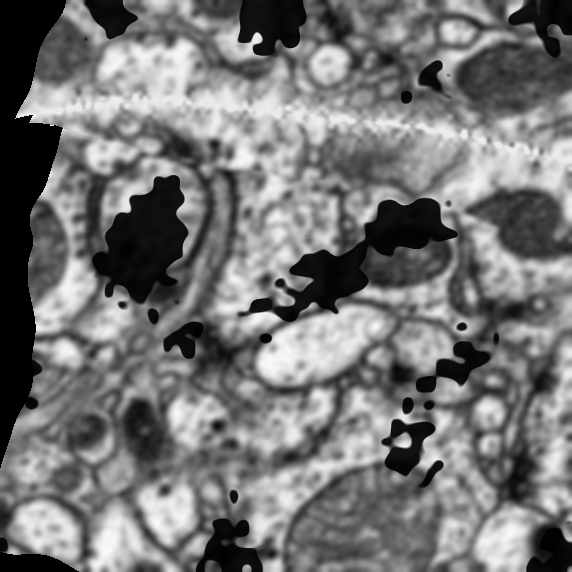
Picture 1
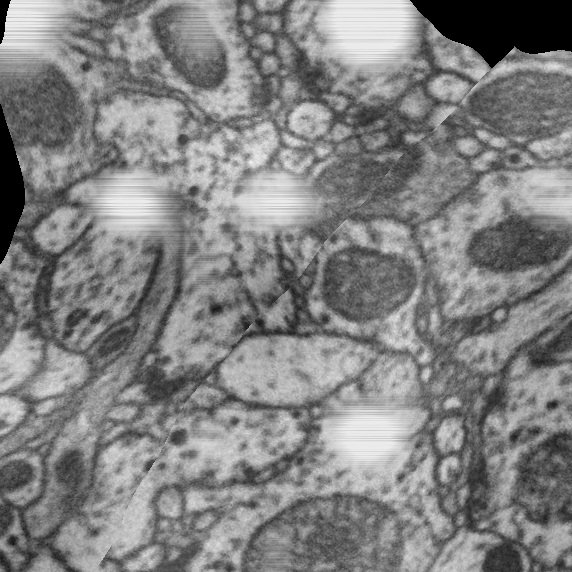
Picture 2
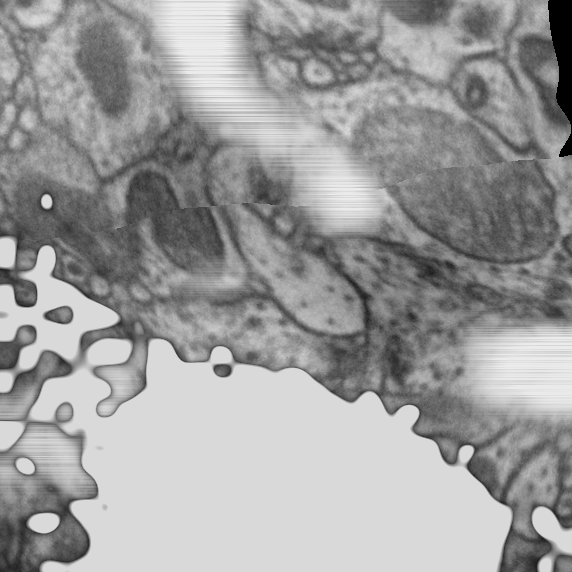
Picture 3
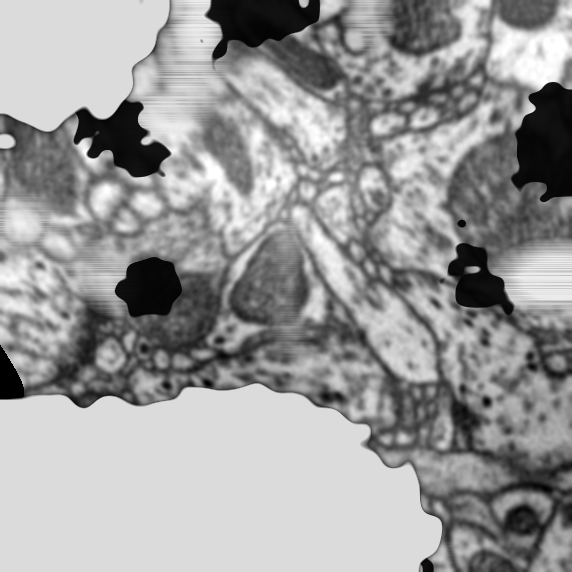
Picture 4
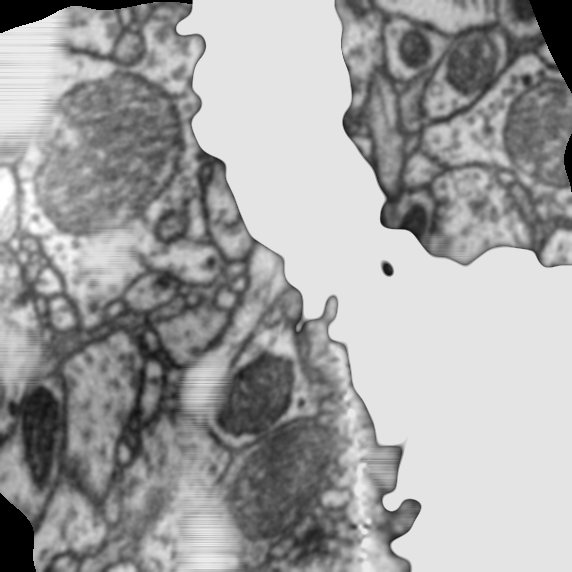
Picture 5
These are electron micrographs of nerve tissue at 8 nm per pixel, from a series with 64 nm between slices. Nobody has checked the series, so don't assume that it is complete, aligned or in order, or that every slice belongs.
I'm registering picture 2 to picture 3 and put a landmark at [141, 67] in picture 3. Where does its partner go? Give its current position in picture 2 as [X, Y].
[498, 279]

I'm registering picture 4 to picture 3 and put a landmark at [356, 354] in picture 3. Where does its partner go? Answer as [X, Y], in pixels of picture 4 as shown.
[429, 405]

